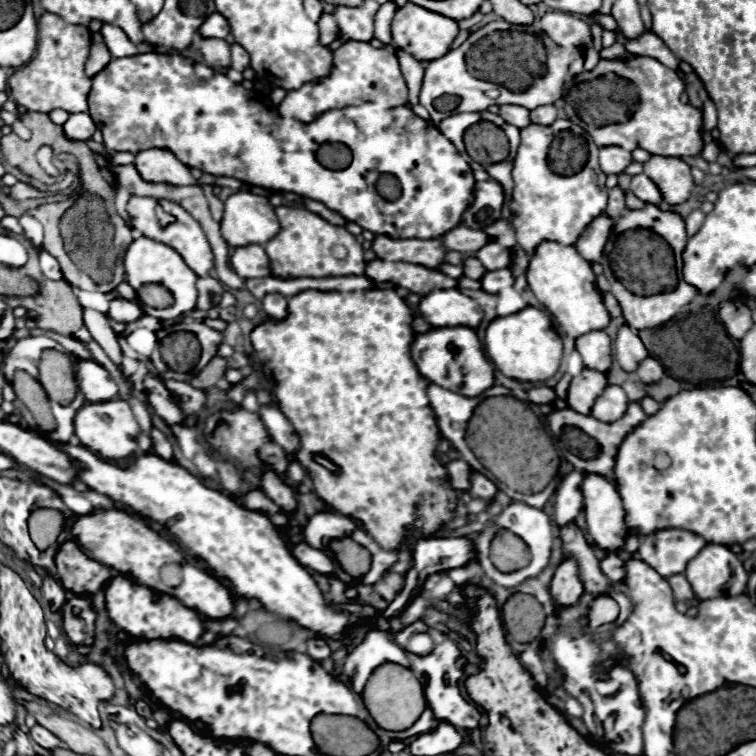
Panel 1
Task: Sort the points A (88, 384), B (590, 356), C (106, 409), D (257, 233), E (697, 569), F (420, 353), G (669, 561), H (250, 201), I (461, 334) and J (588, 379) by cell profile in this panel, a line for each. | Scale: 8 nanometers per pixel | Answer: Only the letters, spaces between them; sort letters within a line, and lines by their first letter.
A
B
C
D H
E
F I
G
J

